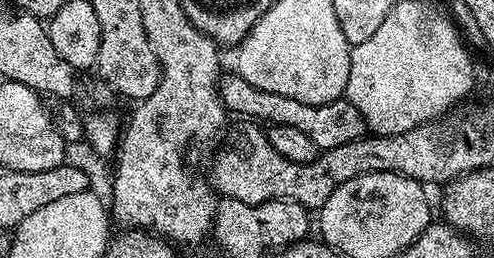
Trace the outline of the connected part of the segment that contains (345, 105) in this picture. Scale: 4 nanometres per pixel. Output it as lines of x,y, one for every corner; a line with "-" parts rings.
237,73
224,74
220,78
219,97
228,112
235,114
236,111
239,115
247,115
243,117
248,120
262,121
267,125
290,125
292,129
306,133
320,152
333,149
337,145
349,145
349,141
363,138
367,131
367,123
361,113
357,113
355,106
345,97
321,105
305,105
305,101
293,101
293,97
281,97
281,93
265,93
265,89
249,85
249,81
245,81
245,77

